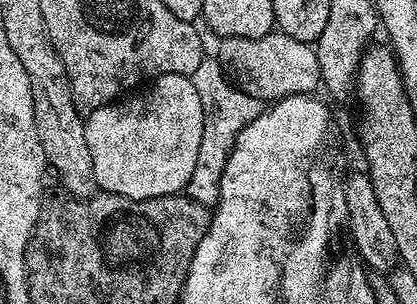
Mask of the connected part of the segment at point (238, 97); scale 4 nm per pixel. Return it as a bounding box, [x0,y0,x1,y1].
[185,57,265,209]

